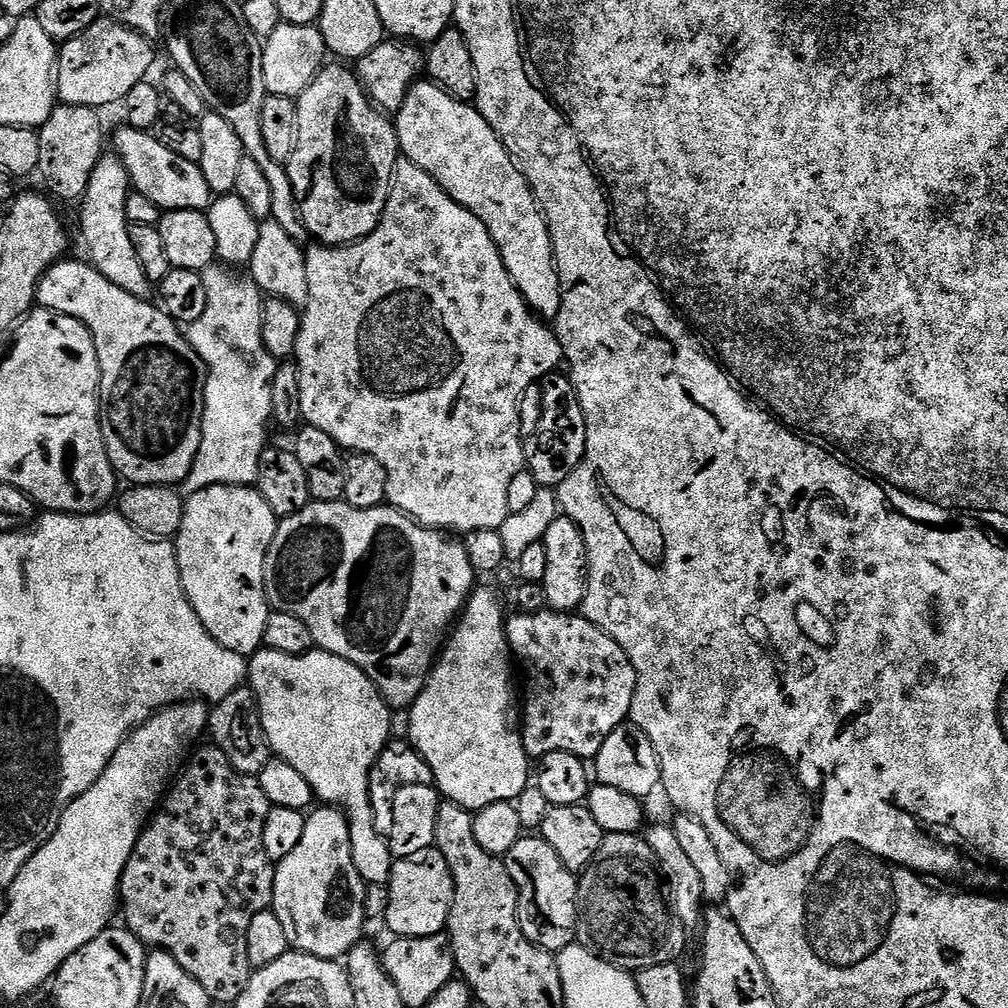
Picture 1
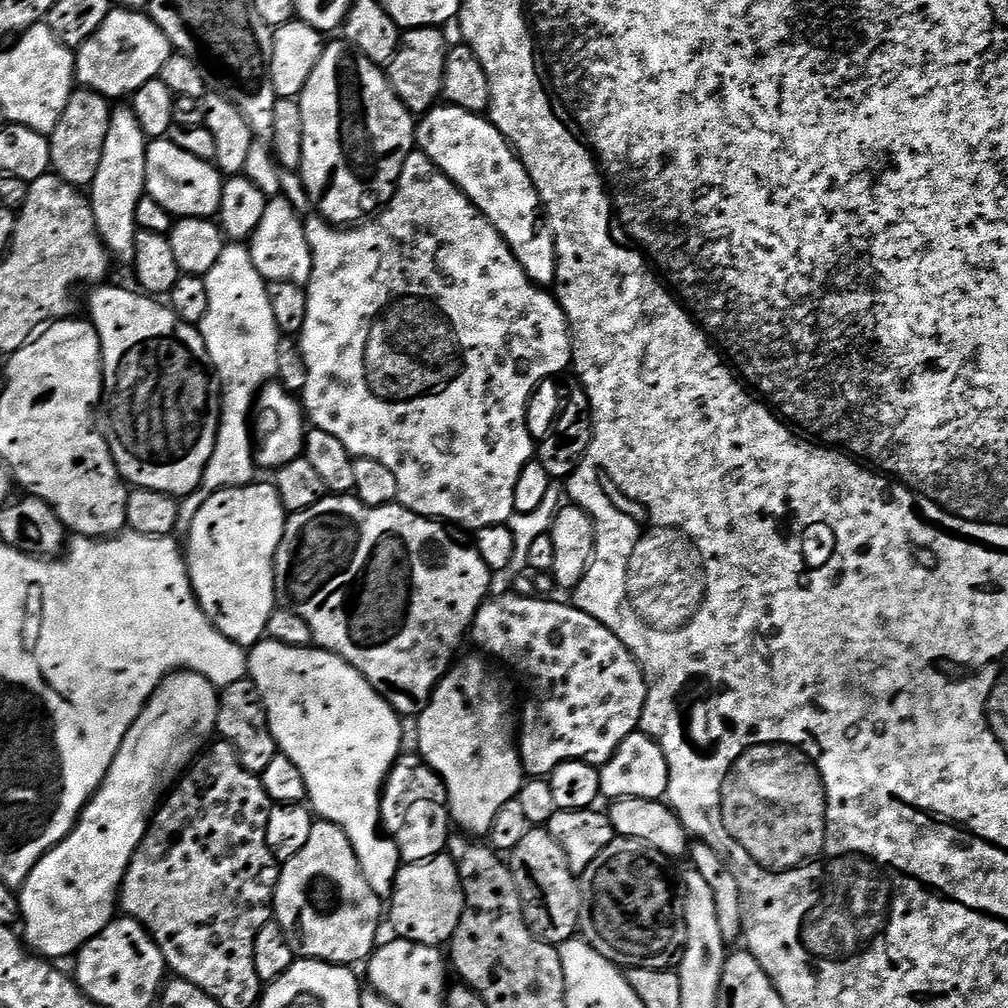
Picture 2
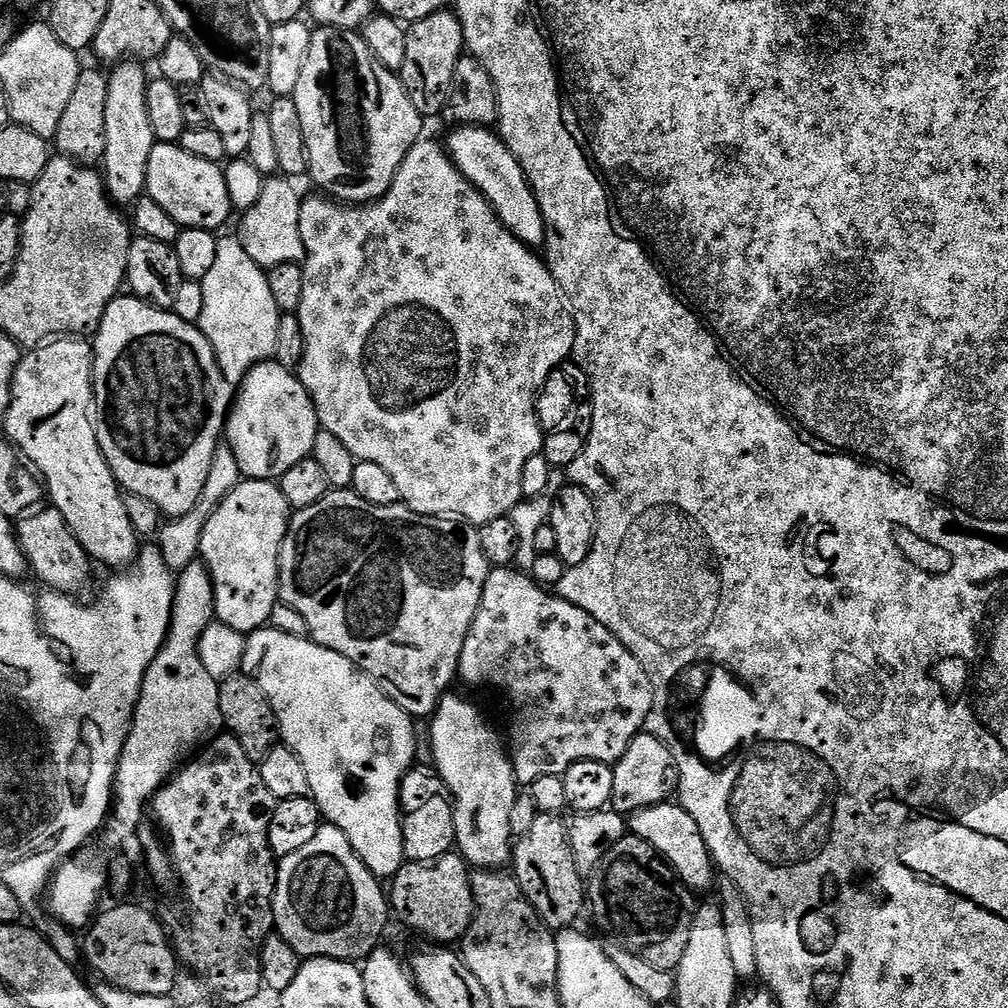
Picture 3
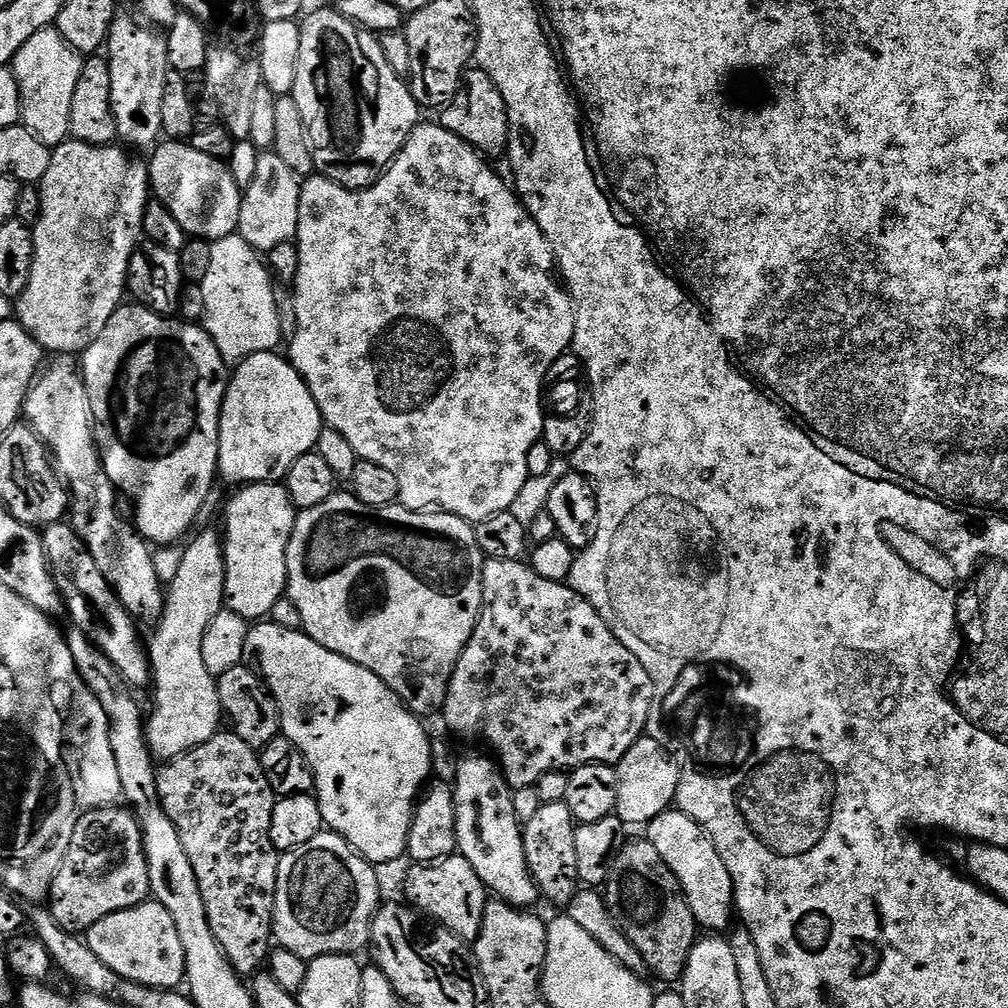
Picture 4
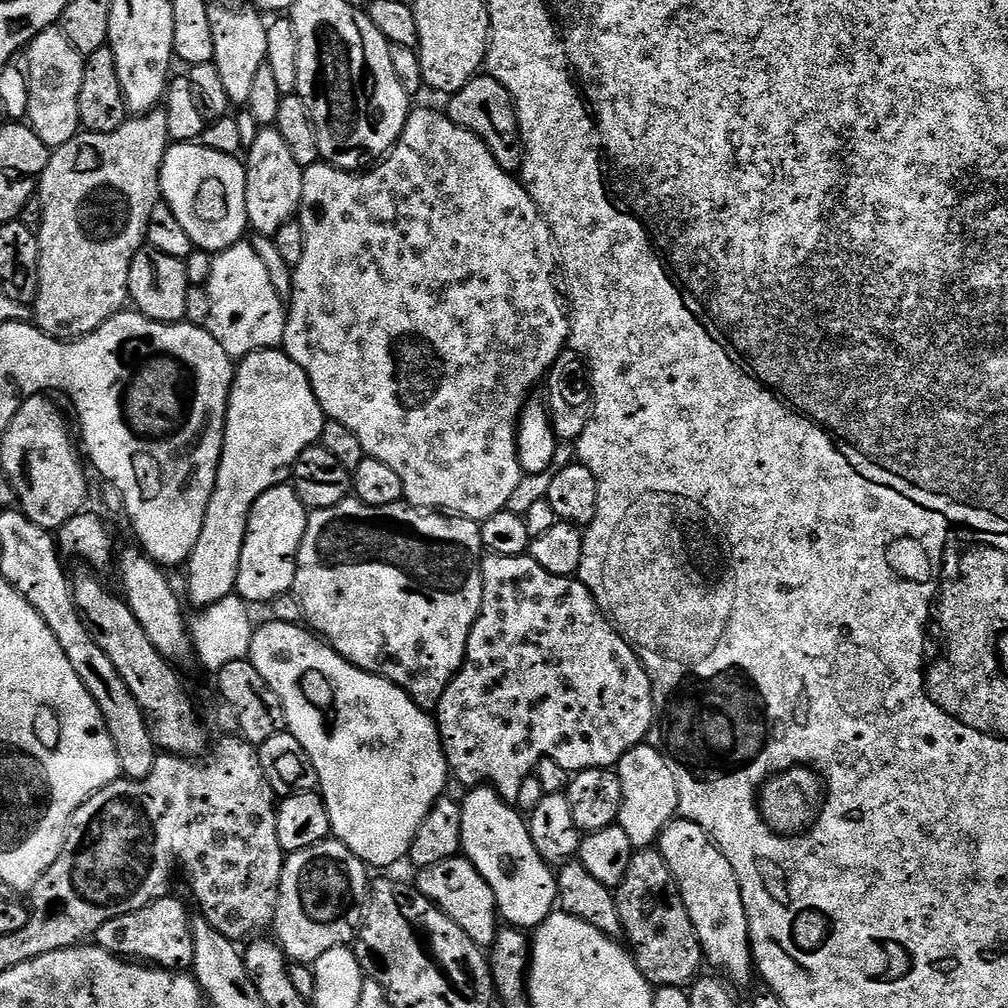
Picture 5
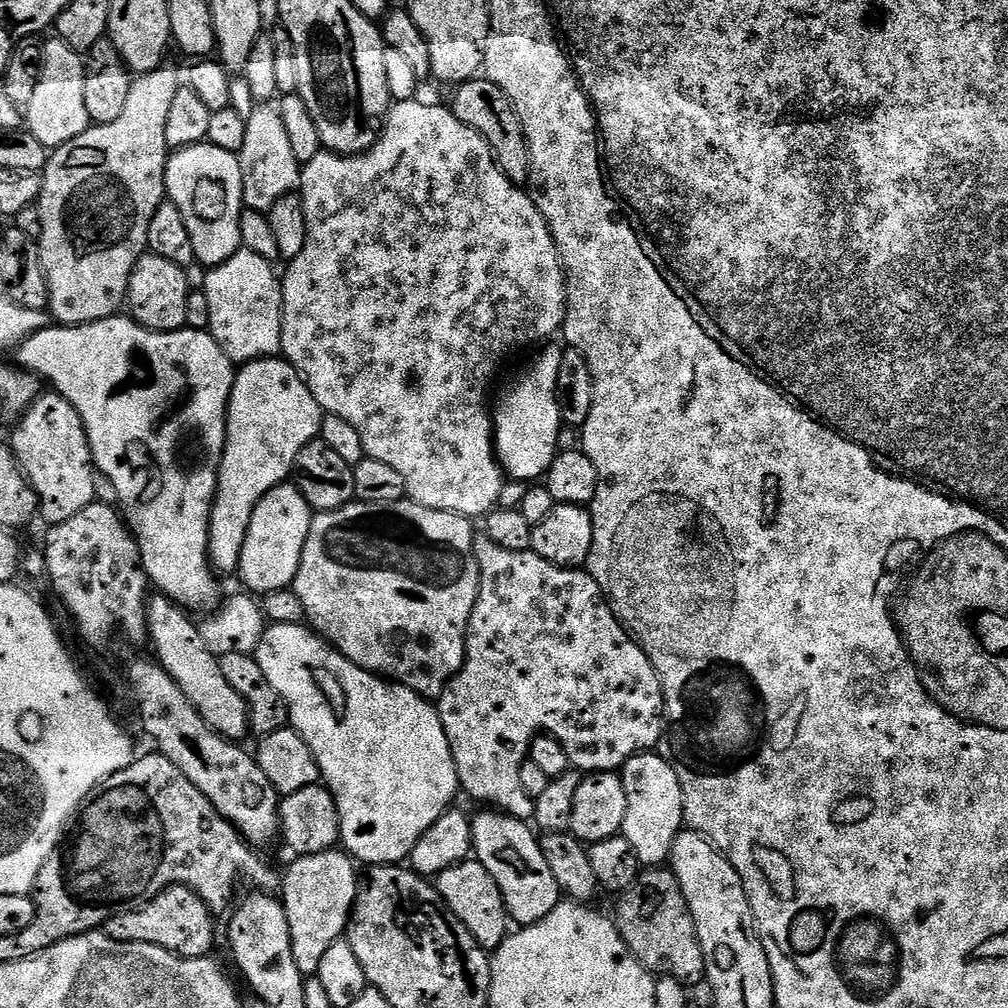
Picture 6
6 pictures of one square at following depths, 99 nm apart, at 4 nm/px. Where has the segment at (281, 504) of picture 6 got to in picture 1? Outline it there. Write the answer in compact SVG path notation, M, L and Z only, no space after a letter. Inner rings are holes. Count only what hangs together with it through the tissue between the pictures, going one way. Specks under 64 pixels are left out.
M215 484L201 492L193 492L184 501L182 526L174 538L178 570L190 606L198 614L202 626L226 650L234 650L248 658L261 651L270 615L270 601L264 590L264 563L276 533L278 517L272 513L266 498L255 487L243 484Z

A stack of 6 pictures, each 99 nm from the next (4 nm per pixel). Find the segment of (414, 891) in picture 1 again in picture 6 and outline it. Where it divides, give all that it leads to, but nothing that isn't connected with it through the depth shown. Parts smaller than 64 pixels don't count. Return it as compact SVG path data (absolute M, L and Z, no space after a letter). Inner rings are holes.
M469 858L442 870L439 876L435 877L434 887L440 893L444 905L470 930L472 937L486 950L495 950L510 934L510 917L502 890L498 890L498 882L490 878L490 870L482 866L480 861Z

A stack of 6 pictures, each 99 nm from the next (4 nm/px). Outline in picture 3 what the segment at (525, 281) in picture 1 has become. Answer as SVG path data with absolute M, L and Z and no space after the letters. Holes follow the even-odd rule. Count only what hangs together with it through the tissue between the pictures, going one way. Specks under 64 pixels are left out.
M456 126L451 130L453 132L446 139L446 147L448 155L456 163L456 169L487 198L500 221L521 242L529 246L543 245L545 226L536 192L504 141L495 131L484 126Z

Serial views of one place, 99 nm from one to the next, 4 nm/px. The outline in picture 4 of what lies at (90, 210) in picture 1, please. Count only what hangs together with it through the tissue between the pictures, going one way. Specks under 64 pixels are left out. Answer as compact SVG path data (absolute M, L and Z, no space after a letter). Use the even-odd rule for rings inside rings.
M120 14L110 26L106 59L110 66L110 98L114 110L116 135L121 141L125 140L125 142L123 141L125 145L133 144L133 146L128 145L133 149L148 147L151 149L162 136L162 97L166 94L166 78L170 71L168 41L155 27L141 22L135 15L124 16L124 14Z

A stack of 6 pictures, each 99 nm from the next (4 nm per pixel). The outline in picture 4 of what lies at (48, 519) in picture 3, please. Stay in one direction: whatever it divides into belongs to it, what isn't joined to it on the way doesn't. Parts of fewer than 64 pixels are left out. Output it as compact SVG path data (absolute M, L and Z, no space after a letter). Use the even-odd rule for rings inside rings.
M68 522L50 524L43 529L42 535L49 570L64 600L67 615L72 615L71 623L86 633L110 662L114 662L129 688L147 689L152 679L152 664L148 661L145 641L140 641L137 621L126 610L110 582L106 582L102 570L98 570L98 562L94 562L94 554L90 554L86 542L82 542Z

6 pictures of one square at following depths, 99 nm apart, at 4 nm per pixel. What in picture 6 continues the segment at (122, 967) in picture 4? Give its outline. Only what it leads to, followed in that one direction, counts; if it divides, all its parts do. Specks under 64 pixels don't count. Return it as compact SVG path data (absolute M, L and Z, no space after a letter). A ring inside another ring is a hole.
M174 884L140 908L110 918L106 931L110 938L118 942L146 942L162 946L179 956L198 958L208 956L216 944L216 924L212 920L215 920L214 914L194 889Z

